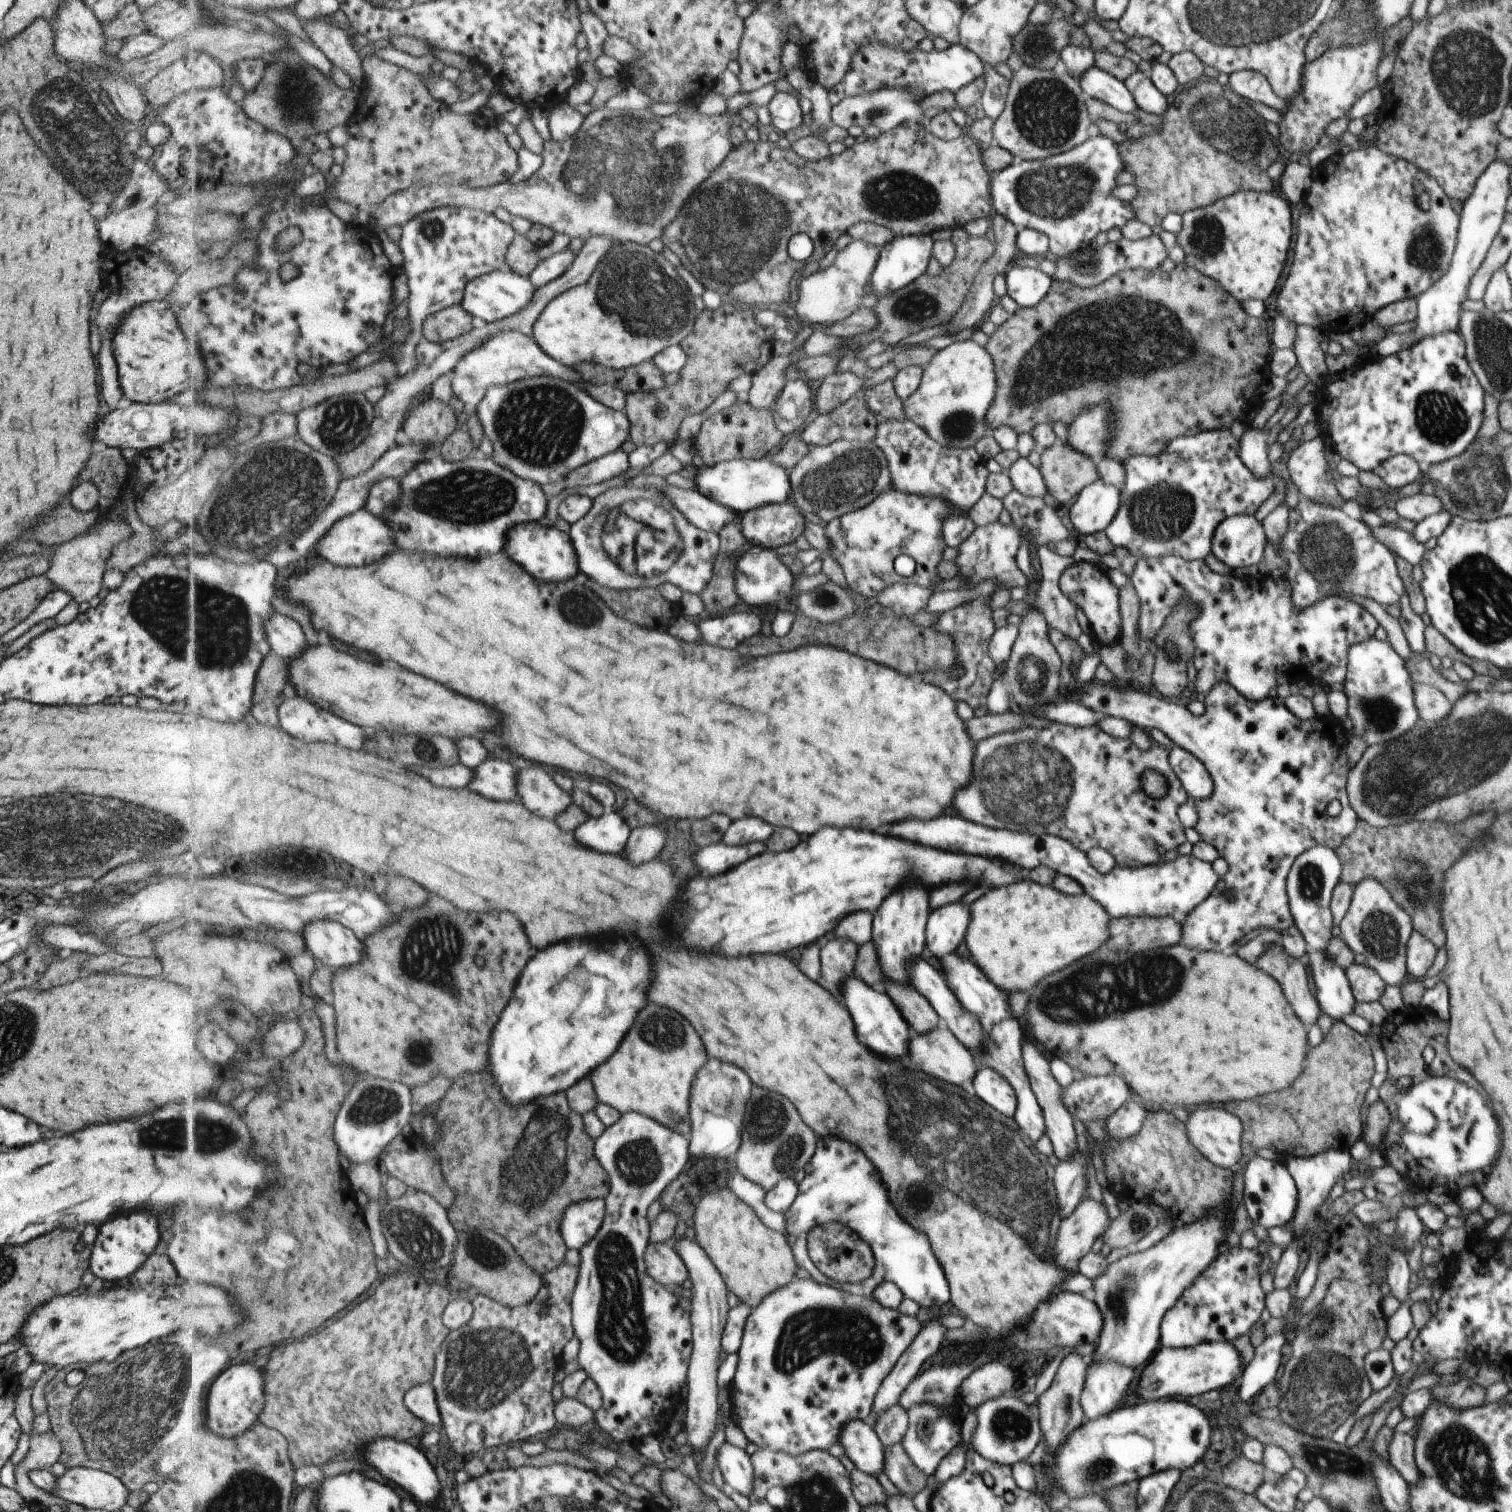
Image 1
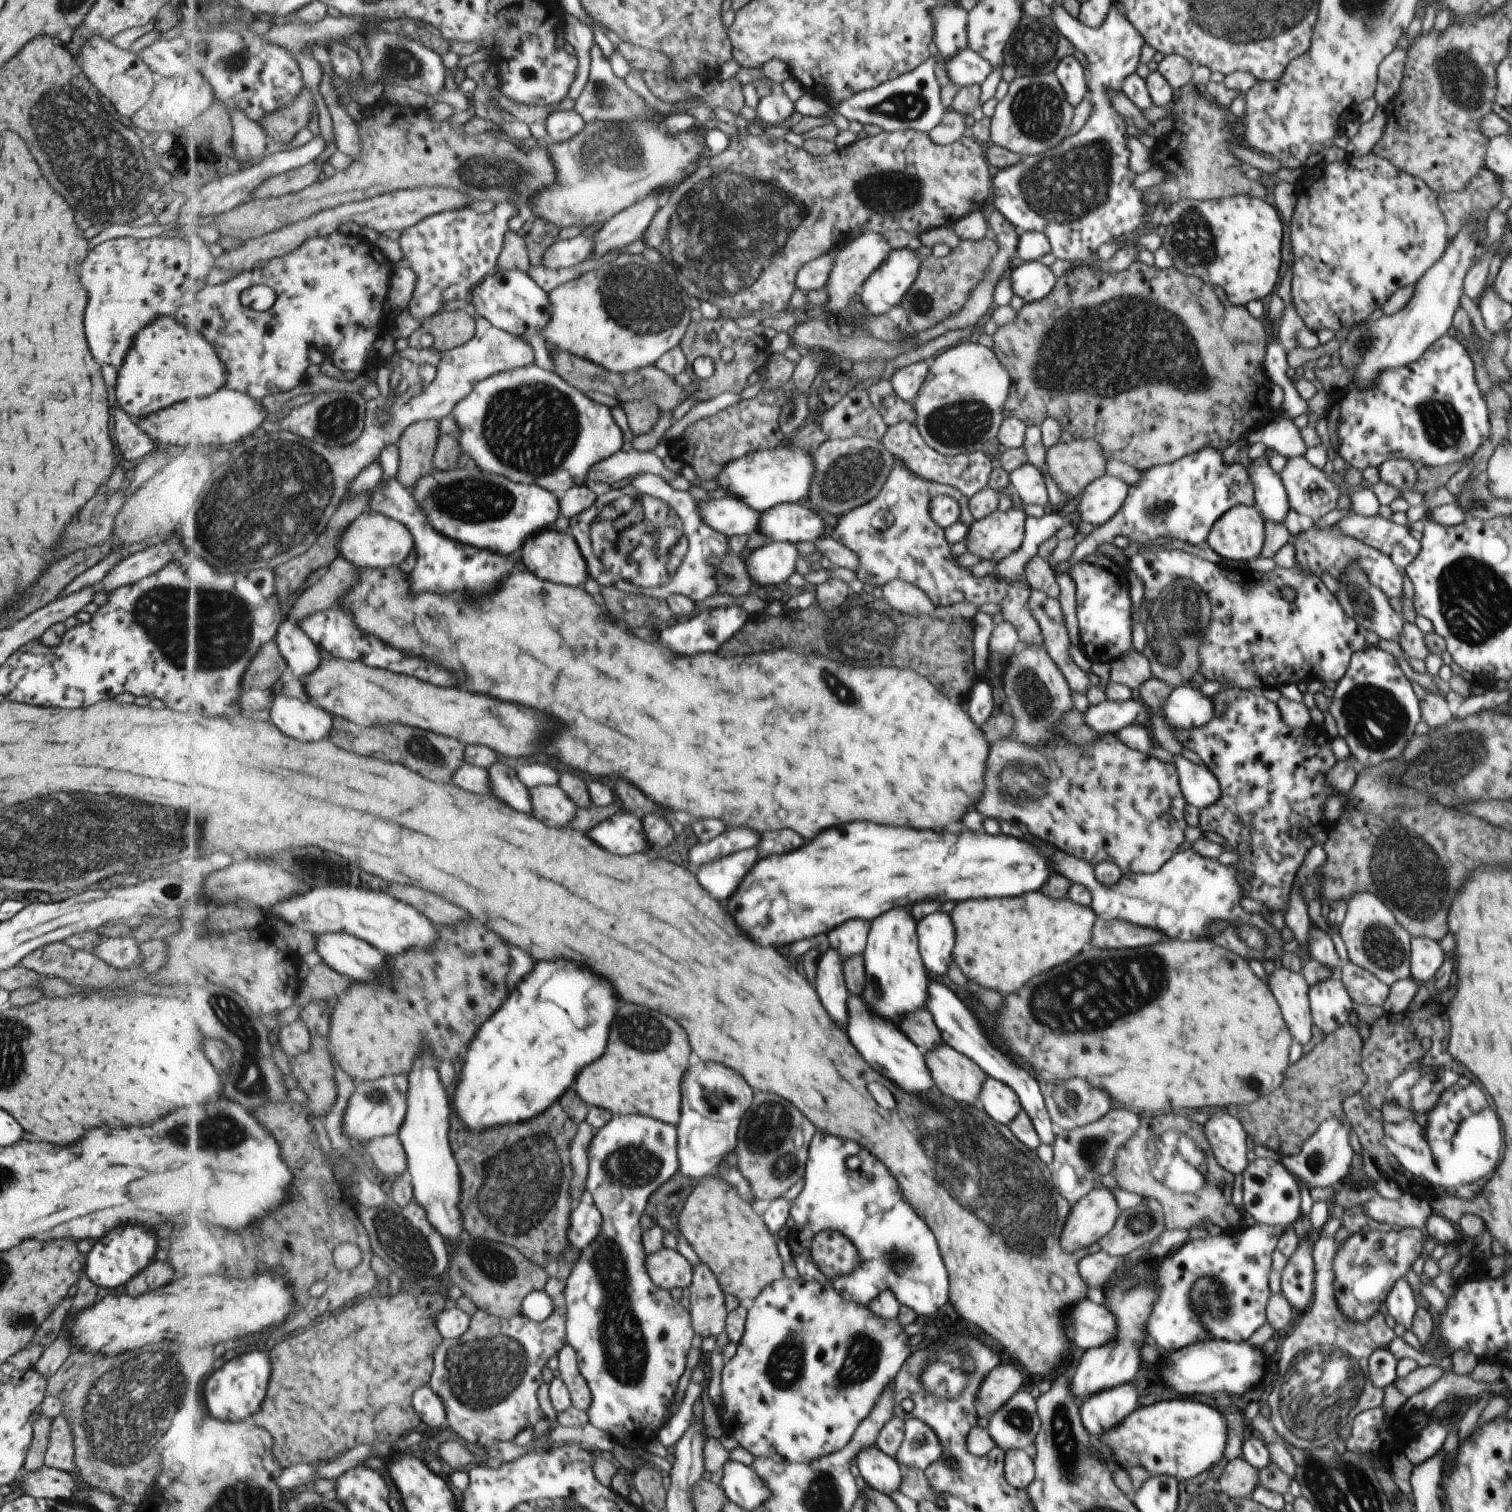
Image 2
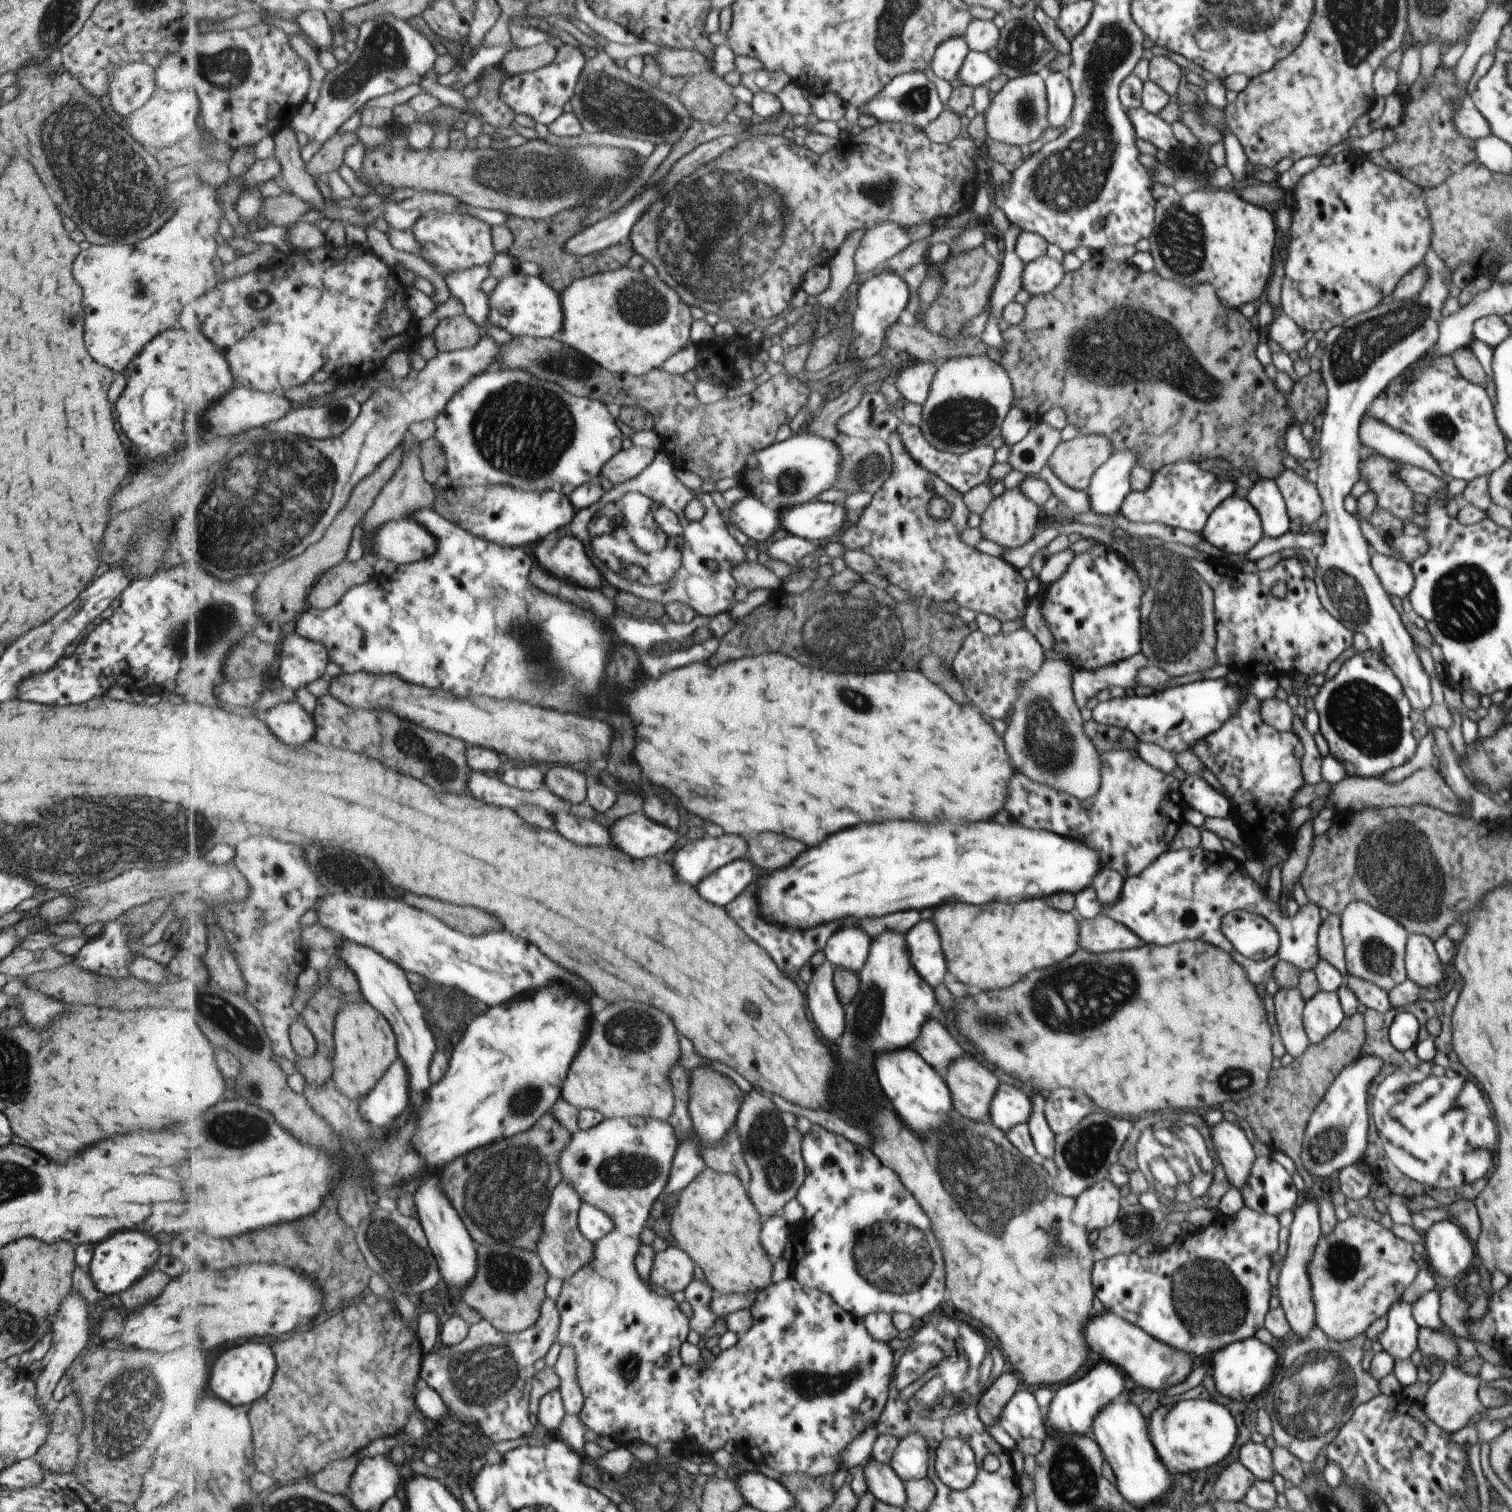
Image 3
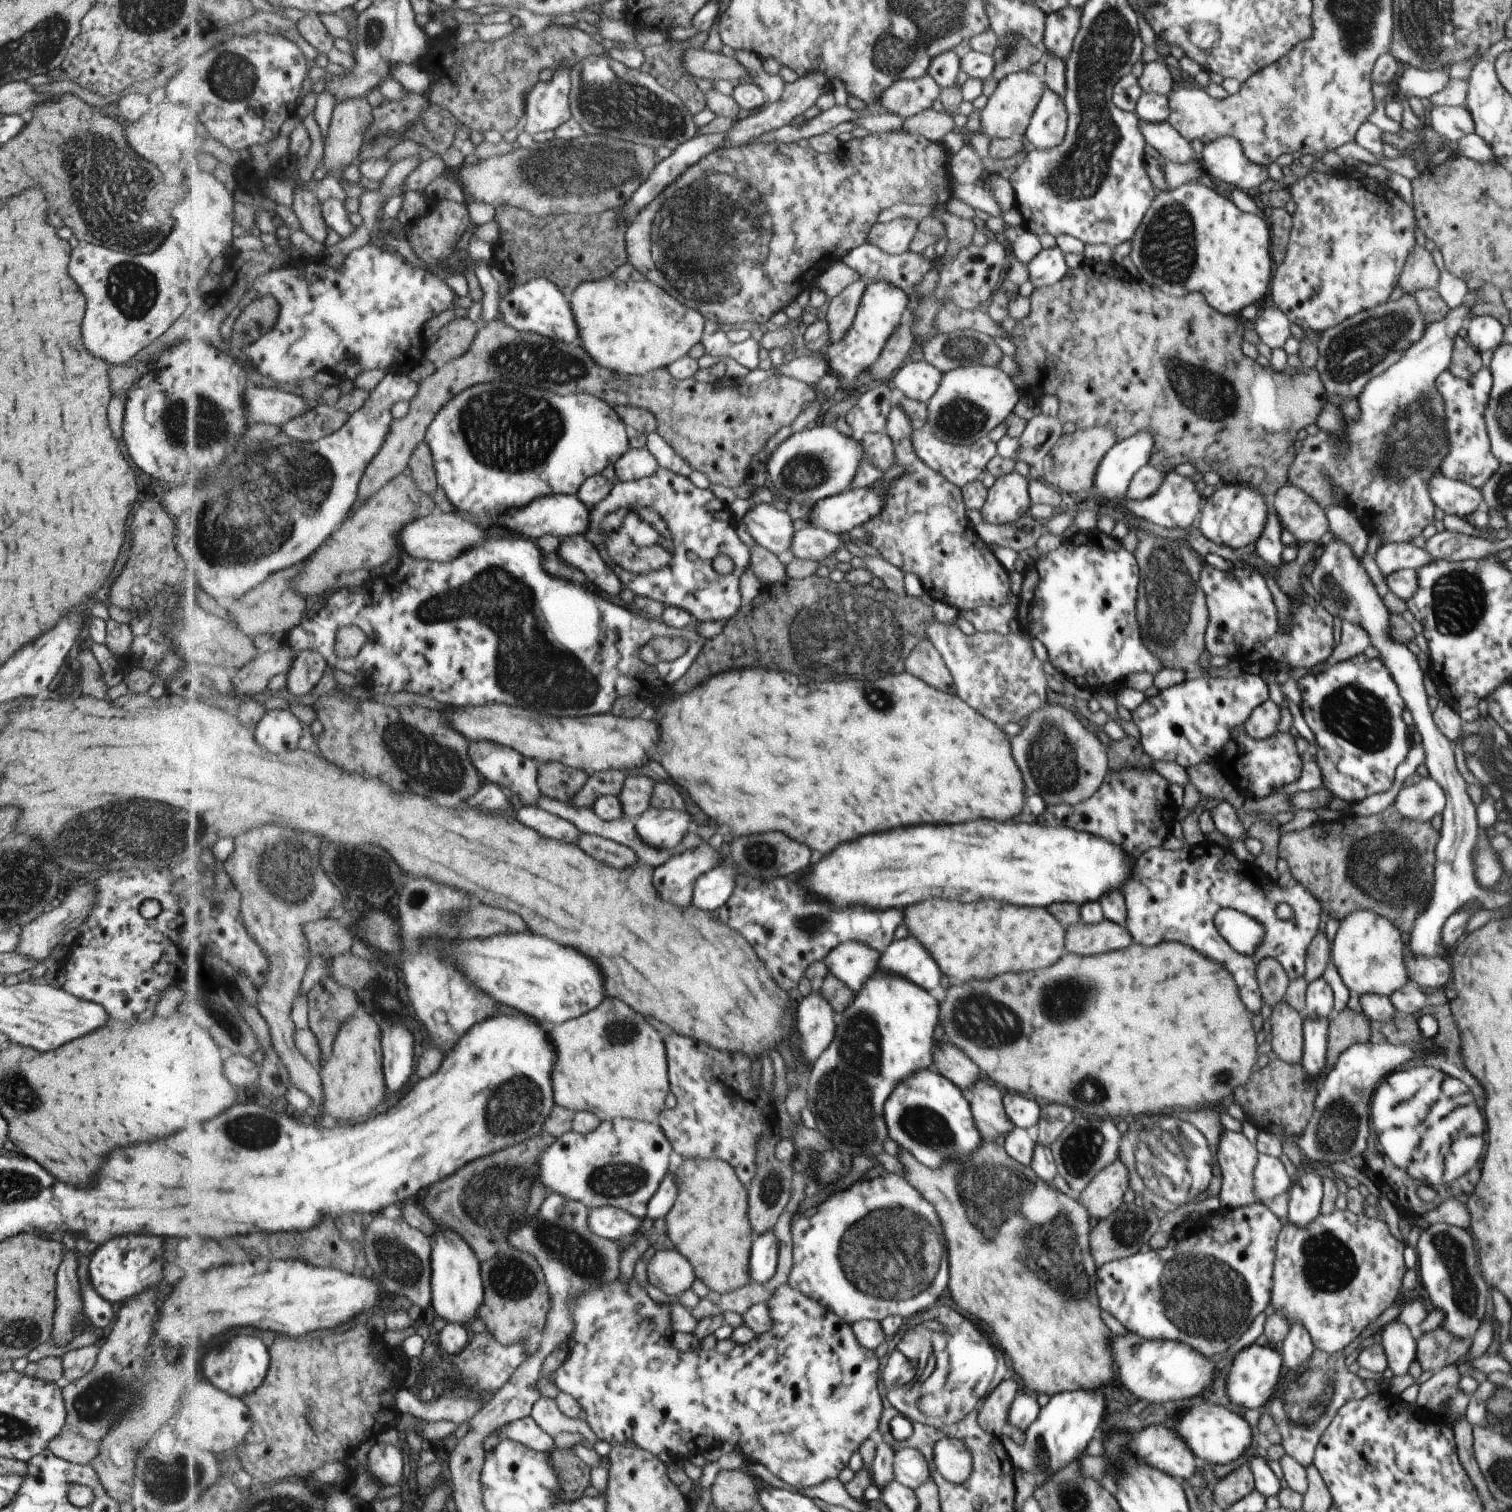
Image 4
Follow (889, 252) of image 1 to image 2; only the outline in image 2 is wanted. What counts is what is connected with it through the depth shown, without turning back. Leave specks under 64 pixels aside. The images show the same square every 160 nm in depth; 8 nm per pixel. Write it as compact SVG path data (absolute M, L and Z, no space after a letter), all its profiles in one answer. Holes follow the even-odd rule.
M910 247L892 249L889 257L866 279L860 288L860 298L870 315L886 315L892 306L898 306L908 297L920 272L920 256Z

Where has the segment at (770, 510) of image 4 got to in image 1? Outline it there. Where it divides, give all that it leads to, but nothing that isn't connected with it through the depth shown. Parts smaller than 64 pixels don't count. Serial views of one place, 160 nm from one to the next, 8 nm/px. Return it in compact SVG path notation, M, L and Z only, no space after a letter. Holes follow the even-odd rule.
M669 485L660 490L663 490L663 493L688 517L688 520L702 530L720 533L730 521L742 521L743 514L720 504L716 499L712 500L696 488L678 488Z

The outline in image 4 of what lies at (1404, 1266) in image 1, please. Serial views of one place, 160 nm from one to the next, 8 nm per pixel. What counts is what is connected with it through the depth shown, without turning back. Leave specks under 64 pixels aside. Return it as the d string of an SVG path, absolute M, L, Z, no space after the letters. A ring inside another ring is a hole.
M1394 1319L1382 1328L1377 1340L1386 1349L1388 1367L1393 1374L1407 1374L1410 1364L1417 1358L1417 1341L1411 1330Z

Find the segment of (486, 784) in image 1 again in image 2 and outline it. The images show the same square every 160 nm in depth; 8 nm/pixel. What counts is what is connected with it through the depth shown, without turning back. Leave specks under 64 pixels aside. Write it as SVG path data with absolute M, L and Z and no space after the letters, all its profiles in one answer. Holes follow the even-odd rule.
M497 762L490 770L496 796L512 804L516 810L532 812L532 793L520 778L519 770L506 762Z

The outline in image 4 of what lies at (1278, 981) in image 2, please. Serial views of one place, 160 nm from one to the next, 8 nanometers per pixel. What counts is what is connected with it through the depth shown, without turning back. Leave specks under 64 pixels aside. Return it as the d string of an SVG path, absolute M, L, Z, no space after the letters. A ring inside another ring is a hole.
M1282 1000L1273 1006L1270 1016L1270 1040L1273 1051L1284 1062L1300 1063L1302 1056L1302 1016L1296 1008Z

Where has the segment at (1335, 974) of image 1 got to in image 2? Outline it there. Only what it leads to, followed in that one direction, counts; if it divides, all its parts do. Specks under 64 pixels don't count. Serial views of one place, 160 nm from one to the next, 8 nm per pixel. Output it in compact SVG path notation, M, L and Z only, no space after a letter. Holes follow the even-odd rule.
M1330 976L1312 985L1311 1007L1316 1026L1326 1036L1349 1022L1354 1002L1341 979Z

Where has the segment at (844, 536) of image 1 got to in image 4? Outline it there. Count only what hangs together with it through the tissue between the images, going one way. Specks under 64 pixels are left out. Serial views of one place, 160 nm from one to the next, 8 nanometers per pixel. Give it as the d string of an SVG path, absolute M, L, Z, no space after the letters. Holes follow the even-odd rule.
M898 404L892 407L887 418L886 433L893 442L895 463L904 468L904 473L886 485L882 510L863 524L869 534L866 543L870 544L872 548L876 548L882 557L900 568L903 573L916 574L923 590L934 601L950 604L958 611L970 611L981 606L1003 607L1009 601L1010 596L1008 572L1000 566L996 556L990 552L990 548L970 526L970 520L964 514L965 502L962 502L960 487L925 465L916 454L914 442L911 440L911 436L914 434L911 419Z

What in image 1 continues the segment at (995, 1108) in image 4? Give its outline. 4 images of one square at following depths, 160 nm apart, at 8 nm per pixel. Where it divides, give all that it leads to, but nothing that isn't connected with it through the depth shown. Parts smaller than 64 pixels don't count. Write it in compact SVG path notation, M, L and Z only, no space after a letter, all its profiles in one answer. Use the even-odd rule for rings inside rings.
M934 1028L927 1033L916 1033L909 1044L909 1056L912 1062L920 1064L928 1075L938 1077L950 1084L964 1084L974 1080L978 1074L978 1064L973 1054L949 1028Z

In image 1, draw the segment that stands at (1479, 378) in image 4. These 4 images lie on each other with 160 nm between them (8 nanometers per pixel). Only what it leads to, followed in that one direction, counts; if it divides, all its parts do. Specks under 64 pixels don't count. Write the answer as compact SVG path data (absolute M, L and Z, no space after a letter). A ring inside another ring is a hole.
M1454 330L1441 332L1439 335L1425 336L1412 347L1383 357L1382 360L1378 360L1374 357L1371 357L1369 360L1362 360L1351 370L1344 371L1344 376L1340 376L1340 380L1336 380L1328 384L1328 386L1321 387L1317 390L1315 399L1318 415L1315 420L1316 424L1320 427L1319 430L1326 432L1328 443L1331 444L1334 452L1338 452L1342 458L1345 458L1348 462L1352 462L1360 471L1367 470L1368 472L1374 472L1375 468L1378 468L1386 459L1402 453L1412 456L1424 472L1442 461L1458 456L1458 454L1464 452L1468 448L1468 444L1476 438L1476 434L1478 434L1478 430L1480 430L1480 424L1482 424L1482 418L1484 418L1483 386L1480 386L1478 380L1476 380L1477 376L1470 365L1470 361L1468 361L1466 348L1466 341L1460 338Z

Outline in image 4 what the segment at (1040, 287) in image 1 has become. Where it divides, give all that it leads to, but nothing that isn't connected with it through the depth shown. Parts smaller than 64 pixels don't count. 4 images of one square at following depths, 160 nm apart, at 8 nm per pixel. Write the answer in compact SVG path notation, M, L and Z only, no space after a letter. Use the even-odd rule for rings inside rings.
M1058 247L1042 249L1028 264L1029 280L1034 287L1054 286L1067 274L1066 256Z

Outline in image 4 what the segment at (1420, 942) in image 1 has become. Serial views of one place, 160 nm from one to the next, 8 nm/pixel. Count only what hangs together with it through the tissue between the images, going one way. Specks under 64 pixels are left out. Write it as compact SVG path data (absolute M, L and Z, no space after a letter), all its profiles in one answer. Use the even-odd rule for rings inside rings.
M1404 932L1404 936L1408 936L1406 967L1411 980L1427 992L1438 990L1438 986L1446 986L1448 980L1452 978L1450 964L1444 958L1440 958L1440 955L1421 955L1410 950L1410 933Z

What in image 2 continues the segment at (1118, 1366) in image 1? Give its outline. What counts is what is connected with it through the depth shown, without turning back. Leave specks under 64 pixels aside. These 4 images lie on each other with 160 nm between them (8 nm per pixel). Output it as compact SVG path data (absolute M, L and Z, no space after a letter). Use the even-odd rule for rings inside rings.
M1124 1383L1091 1394L1083 1400L1082 1421L1092 1438L1099 1438L1105 1430L1116 1426L1135 1411L1139 1403L1134 1384Z

